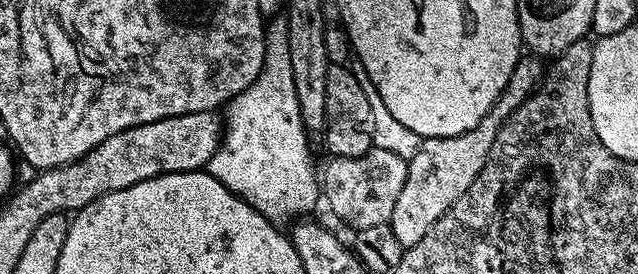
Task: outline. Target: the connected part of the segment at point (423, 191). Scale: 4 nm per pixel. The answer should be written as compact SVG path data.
M535 57L520 58L511 75L510 85L503 91L503 98L495 102L491 112L473 129L457 137L433 137L420 142L416 155L407 164L405 185L401 185L401 197L397 197L397 205L393 207L389 220L393 233L397 233L404 248L417 245L417 241L421 241L421 237L425 237L425 233L433 229L435 222L463 196L469 185L473 185L473 181L482 173L498 144L499 130L544 78L545 67L538 62L542 63Z

